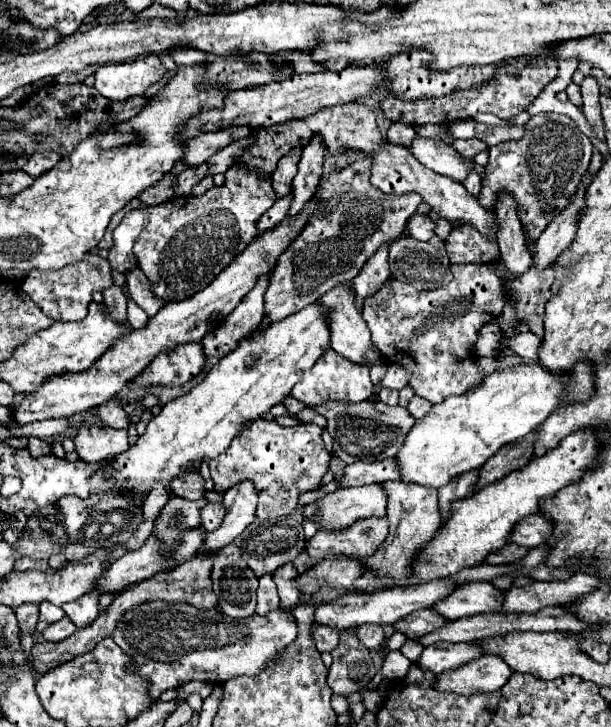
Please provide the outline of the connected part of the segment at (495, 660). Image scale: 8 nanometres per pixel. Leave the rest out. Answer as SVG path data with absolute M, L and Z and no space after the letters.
M483 654L479 660L471 660L463 668L443 672L439 676L439 688L449 692L493 692L501 690L511 678L513 670L497 654Z

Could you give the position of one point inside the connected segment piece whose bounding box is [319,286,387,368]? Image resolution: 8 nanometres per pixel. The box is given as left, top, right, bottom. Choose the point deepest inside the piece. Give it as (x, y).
(350, 337)

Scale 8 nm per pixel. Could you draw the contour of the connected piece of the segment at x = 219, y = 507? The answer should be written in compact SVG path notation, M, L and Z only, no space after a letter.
M209 502L203 512L201 512L201 526L207 530L207 532L213 532L221 526L223 522L223 516L225 516L227 508L223 502Z

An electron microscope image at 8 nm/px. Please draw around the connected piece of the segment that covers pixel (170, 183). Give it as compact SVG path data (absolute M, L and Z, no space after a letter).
M163 176L163 180L159 180L159 184L155 184L155 188L147 188L147 192L143 192L141 200L147 206L157 206L163 204L171 198L175 198L175 188L177 188L177 176Z

